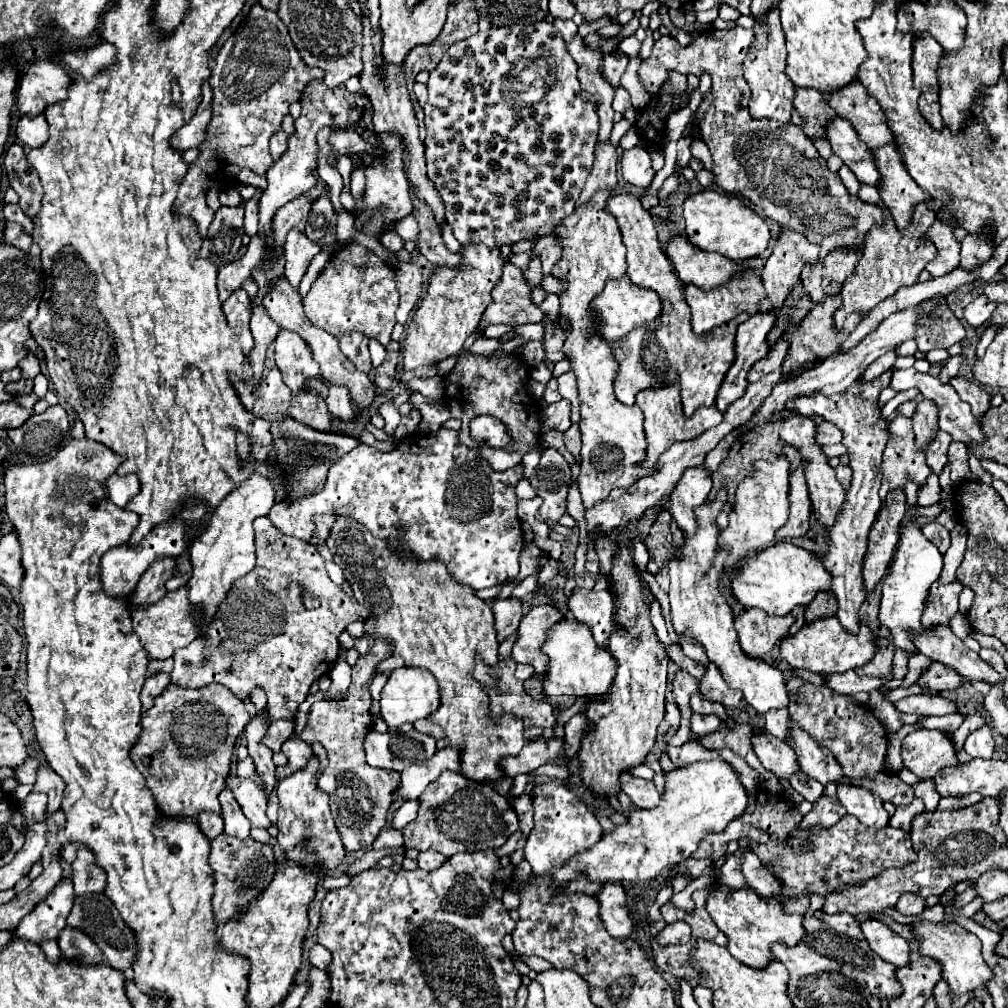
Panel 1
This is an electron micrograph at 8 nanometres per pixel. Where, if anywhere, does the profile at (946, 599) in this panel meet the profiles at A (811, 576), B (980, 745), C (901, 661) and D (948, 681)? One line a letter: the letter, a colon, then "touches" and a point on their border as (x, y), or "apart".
A: apart
B: apart
C: apart
D: apart

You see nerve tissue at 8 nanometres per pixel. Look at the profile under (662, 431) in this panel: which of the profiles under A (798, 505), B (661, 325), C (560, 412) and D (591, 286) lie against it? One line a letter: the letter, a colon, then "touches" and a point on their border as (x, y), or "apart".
A: apart
B: touches (679, 395)
C: apart
D: touches (645, 437)

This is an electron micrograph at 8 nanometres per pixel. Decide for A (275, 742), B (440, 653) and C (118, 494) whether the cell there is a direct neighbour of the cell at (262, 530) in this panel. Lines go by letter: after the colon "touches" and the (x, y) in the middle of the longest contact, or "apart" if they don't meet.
A: touches (284, 717)
B: touches (364, 606)
C: apart

